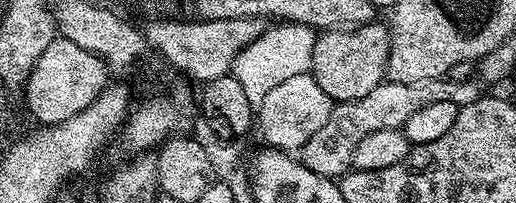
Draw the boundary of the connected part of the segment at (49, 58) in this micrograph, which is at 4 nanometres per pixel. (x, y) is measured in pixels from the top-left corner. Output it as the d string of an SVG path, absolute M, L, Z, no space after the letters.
M58 38L43 50L42 57L29 75L29 81L23 86L25 100L29 103L29 112L38 121L38 125L62 124L75 114L87 110L95 98L110 83L111 73L104 60L75 42Z

